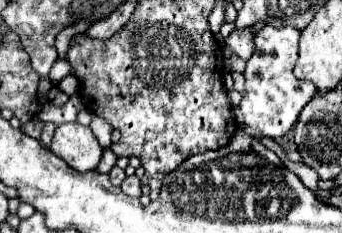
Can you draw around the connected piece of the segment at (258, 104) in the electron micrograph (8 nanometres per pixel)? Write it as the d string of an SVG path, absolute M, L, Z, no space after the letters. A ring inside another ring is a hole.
M269 24L263 26L253 38L255 50L243 72L245 96L241 98L239 110L243 114L243 122L263 136L269 138L285 136L293 128L303 106L317 94L313 82L299 80L293 74L293 56L297 56L299 38L301 32L295 26L273 28Z

